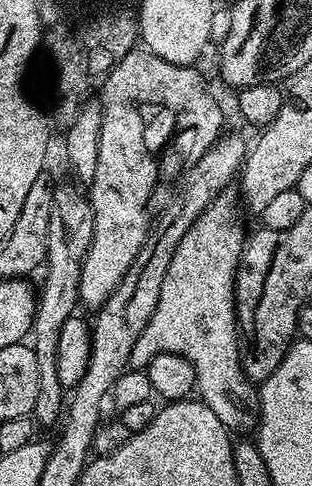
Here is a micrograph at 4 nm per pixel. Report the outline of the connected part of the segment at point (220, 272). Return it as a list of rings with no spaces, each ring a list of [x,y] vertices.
[[[227,188],[221,191],[201,212],[198,220],[190,224],[186,236],[182,236],[182,244],[178,244],[174,260],[170,260],[170,268],[166,268],[166,276],[162,279],[162,292],[158,292],[154,316],[150,316],[150,324],[142,328],[142,336],[138,336],[138,344],[134,344],[134,352],[130,352],[128,364],[131,369],[144,370],[150,360],[154,360],[154,356],[182,355],[190,360],[190,364],[194,364],[199,401],[206,403],[230,432],[244,436],[247,435],[244,434],[247,430],[257,429],[260,420],[260,395],[257,387],[244,375],[242,338],[236,321],[236,271],[240,269],[240,258],[244,254],[246,233],[244,234],[244,218],[240,215],[242,202],[237,191],[235,194],[232,190]]]

